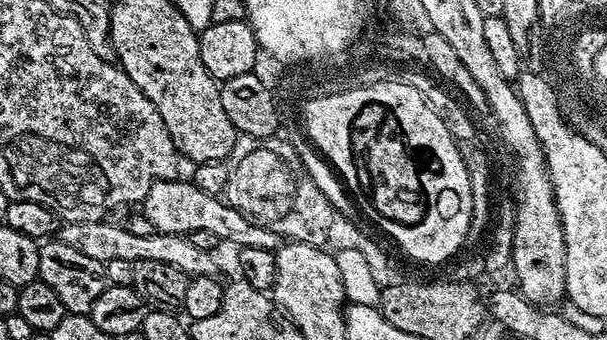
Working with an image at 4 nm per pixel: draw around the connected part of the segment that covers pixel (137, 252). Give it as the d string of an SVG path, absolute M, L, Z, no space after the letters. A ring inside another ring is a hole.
M105 219L90 221L66 222L57 234L57 239L75 247L89 259L106 264L110 260L122 259L132 263L141 259L152 259L157 262L169 263L188 277L214 276L218 270L210 250L193 245L191 239L184 234L154 233L151 236L140 237L127 231L122 224L107 223Z

